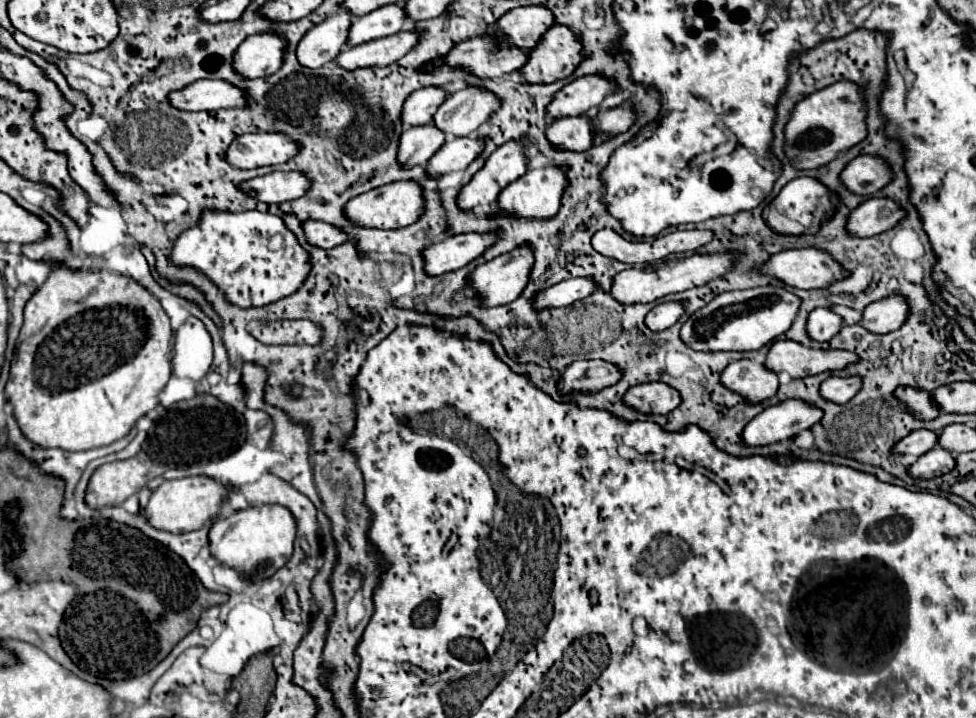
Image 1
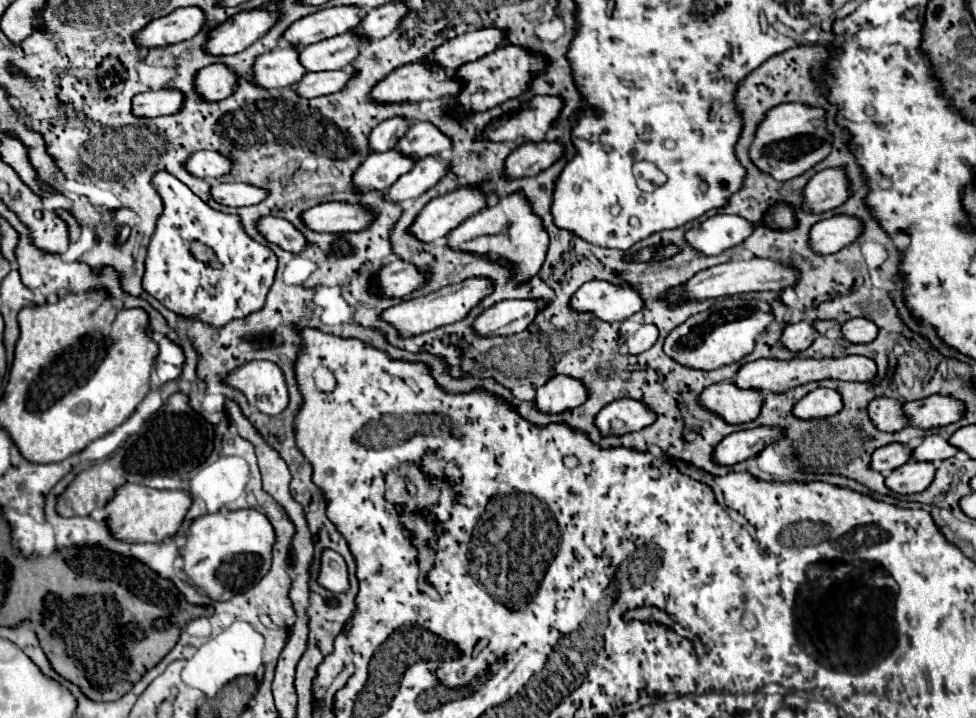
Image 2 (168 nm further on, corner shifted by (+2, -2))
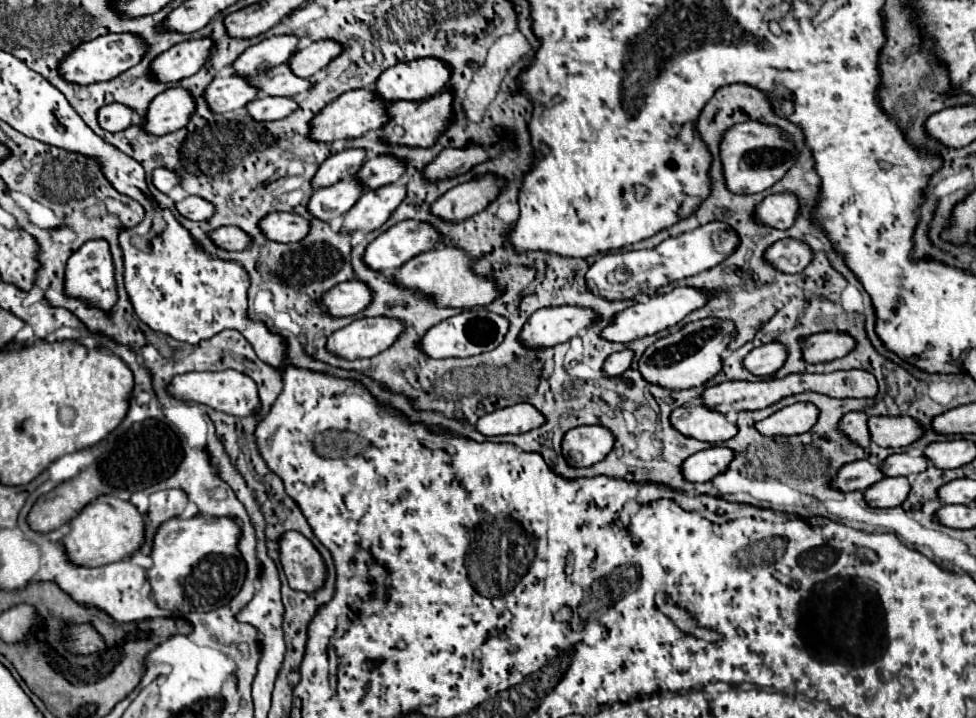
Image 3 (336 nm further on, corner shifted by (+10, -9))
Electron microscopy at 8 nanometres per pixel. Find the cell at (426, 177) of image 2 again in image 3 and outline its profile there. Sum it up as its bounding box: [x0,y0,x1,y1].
[343,183,407,231]

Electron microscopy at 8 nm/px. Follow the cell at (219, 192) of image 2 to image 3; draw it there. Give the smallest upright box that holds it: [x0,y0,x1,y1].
[177,195,215,221]

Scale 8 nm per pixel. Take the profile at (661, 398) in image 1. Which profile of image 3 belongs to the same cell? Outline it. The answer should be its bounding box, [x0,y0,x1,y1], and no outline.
[563,425,615,467]

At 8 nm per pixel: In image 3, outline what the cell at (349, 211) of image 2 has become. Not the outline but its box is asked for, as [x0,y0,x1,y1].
[261,213,311,243]

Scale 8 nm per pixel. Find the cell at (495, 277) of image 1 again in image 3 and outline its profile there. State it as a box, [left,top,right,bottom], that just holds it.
[327,317,405,359]

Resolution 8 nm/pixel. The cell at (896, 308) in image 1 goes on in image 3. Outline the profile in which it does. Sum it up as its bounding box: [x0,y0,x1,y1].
[803,331,857,363]

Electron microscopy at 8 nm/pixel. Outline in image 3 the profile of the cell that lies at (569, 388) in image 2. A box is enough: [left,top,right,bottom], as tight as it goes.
[477,403,545,435]

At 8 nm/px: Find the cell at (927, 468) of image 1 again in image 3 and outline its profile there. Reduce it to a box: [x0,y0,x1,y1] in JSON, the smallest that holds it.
[865,477,911,507]

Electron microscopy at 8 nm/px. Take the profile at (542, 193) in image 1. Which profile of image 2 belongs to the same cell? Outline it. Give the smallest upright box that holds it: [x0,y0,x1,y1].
[447,192,549,284]

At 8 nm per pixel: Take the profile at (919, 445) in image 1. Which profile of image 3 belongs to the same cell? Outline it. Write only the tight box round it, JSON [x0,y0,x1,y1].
[833,459,883,491]

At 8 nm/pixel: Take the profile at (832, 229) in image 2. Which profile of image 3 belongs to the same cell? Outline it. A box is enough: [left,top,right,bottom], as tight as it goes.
[765,239,813,273]

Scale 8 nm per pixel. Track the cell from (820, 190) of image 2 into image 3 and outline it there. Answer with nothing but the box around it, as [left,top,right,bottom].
[755,193,801,229]

